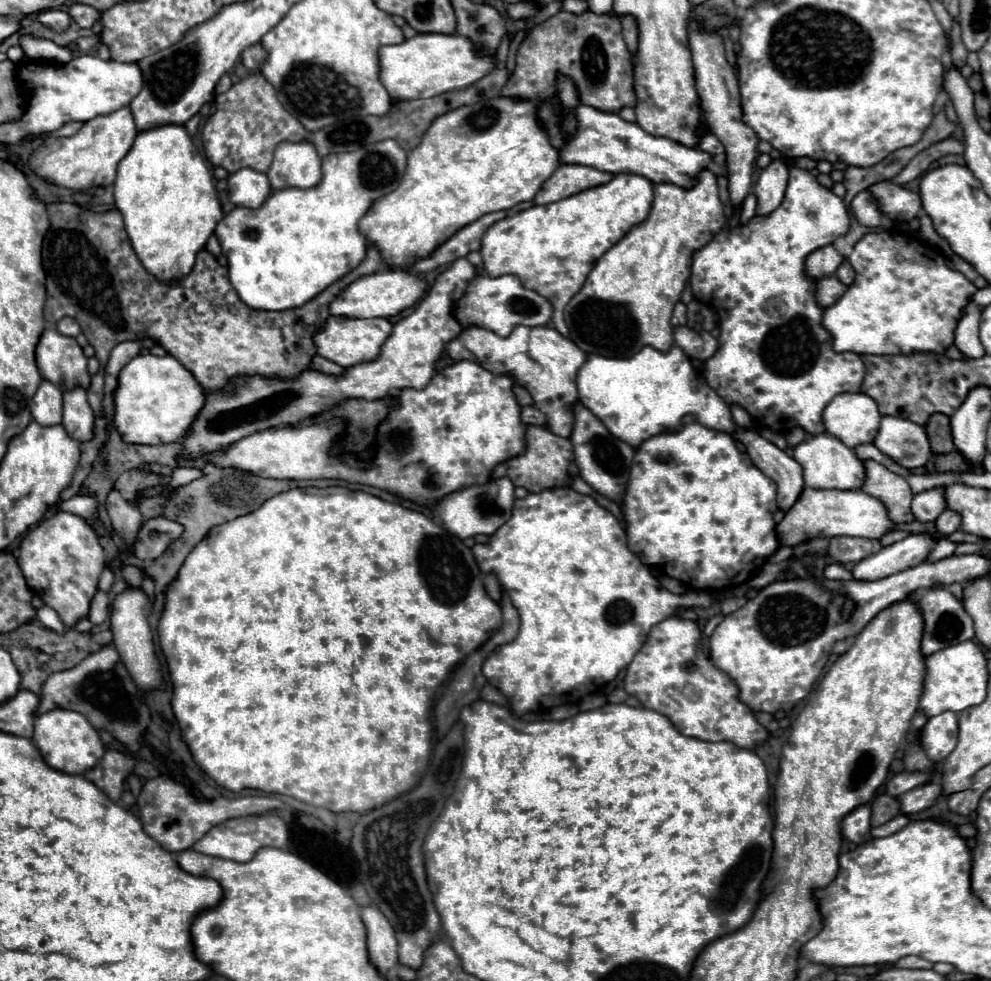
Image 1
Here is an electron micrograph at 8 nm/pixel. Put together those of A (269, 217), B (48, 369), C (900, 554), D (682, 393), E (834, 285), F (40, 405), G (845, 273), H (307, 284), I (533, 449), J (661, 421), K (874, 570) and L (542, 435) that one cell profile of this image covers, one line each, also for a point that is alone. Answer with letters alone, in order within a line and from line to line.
A H
B
C K
D J
E
F
G
I L

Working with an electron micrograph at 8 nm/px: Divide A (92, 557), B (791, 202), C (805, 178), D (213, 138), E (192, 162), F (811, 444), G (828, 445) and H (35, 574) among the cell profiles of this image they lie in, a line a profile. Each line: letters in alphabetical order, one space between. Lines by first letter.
A H
B C
D
E
F G

